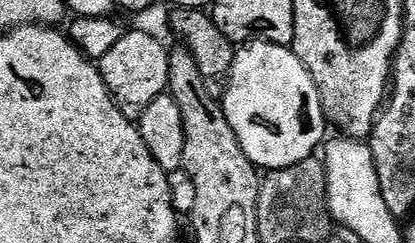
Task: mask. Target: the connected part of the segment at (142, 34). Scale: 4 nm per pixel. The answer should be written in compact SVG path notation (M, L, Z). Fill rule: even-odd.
M133 29L126 30L125 36L109 52L103 53L99 61L99 70L119 113L123 113L123 117L140 121L143 117L143 109L147 109L147 105L151 105L155 97L166 94L169 85L169 53L170 48L164 47L155 36L148 35L145 31L133 31Z

